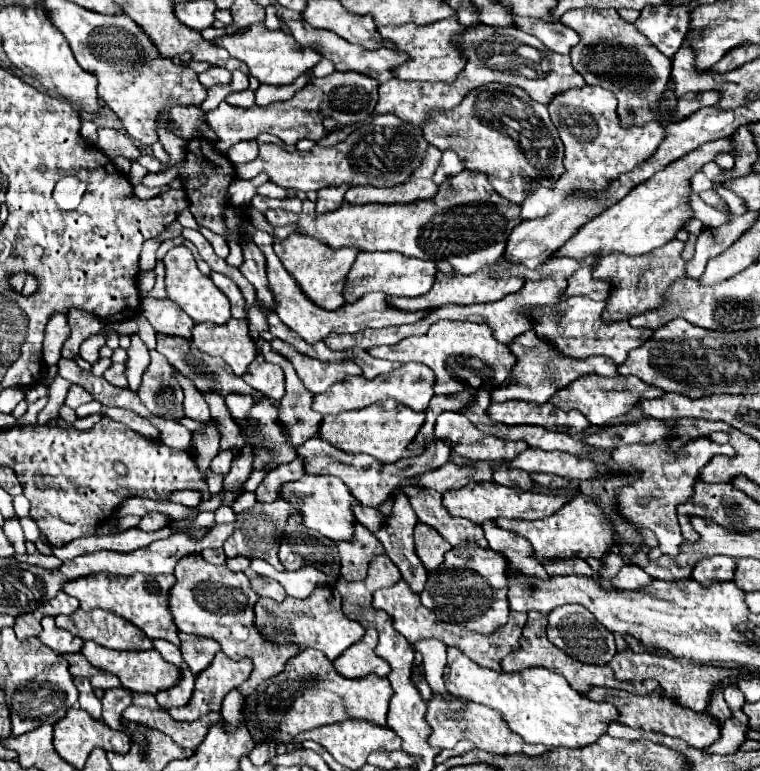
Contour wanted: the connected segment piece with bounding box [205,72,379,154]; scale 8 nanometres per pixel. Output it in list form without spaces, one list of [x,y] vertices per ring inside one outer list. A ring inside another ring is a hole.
[[[335,72],[335,74],[331,74],[331,76],[325,76],[325,78],[313,78],[313,82],[311,84],[307,84],[305,88],[301,88],[299,92],[295,92],[295,96],[291,98],[291,100],[285,100],[285,102],[273,102],[273,104],[269,104],[269,106],[251,106],[251,108],[237,108],[237,106],[231,106],[231,104],[227,104],[227,102],[221,102],[219,106],[221,108],[215,108],[205,114],[205,122],[208,128],[213,130],[215,134],[217,134],[217,142],[215,142],[215,148],[221,152],[221,154],[227,154],[227,150],[231,148],[231,146],[235,146],[237,142],[241,142],[241,140],[253,140],[253,138],[257,138],[261,132],[267,132],[267,134],[273,134],[273,136],[277,136],[277,138],[281,138],[287,146],[295,146],[295,142],[297,140],[301,140],[301,138],[309,138],[309,140],[321,140],[323,136],[327,136],[331,130],[337,130],[337,128],[343,128],[343,126],[347,126],[347,124],[353,124],[353,122],[359,122],[359,120],[365,120],[367,116],[371,116],[373,114],[373,108],[375,108],[375,104],[377,104],[377,86],[379,86],[379,82],[377,80],[373,80],[373,78],[369,78],[369,76],[363,76],[363,74],[355,74],[355,72]],[[325,116],[331,116],[331,118],[335,118],[337,120],[337,128],[325,128],[323,126],[323,118]]]

